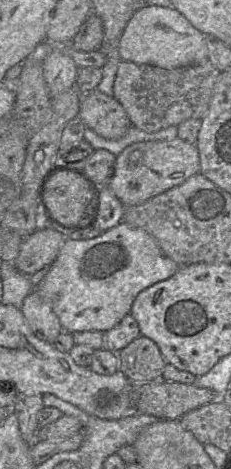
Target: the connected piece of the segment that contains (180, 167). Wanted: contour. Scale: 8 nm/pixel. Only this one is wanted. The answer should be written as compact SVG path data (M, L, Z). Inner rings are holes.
M176 137L171 141L146 141L127 146L116 157L113 177L107 184L125 207L141 204L200 173L196 144Z

